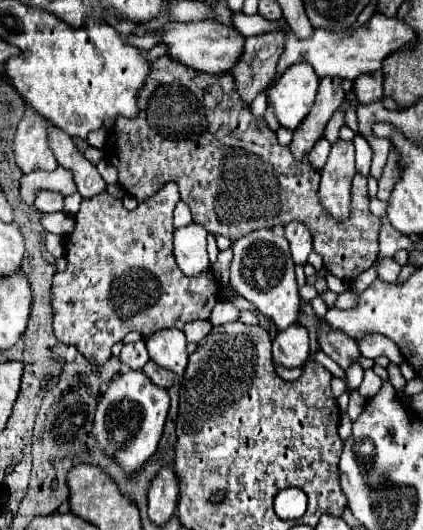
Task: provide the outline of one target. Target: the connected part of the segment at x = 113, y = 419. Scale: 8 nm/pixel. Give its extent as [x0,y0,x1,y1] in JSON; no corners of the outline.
[93,370,167,474]

